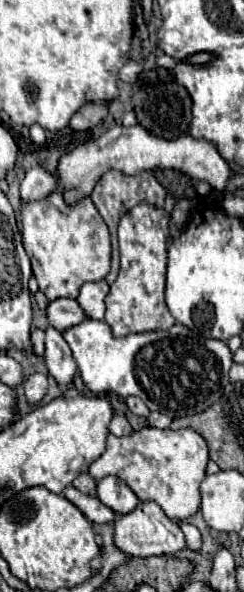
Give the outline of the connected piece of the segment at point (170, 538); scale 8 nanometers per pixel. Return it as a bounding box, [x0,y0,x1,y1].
[115,501,185,557]

